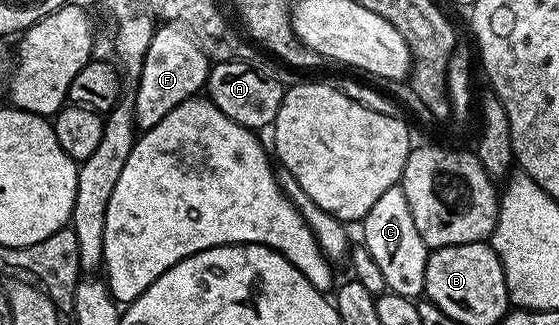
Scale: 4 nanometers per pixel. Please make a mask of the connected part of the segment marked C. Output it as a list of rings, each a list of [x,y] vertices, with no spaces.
[[[400,187],[383,191],[375,207],[371,207],[363,222],[365,237],[363,243],[369,249],[371,259],[379,263],[388,292],[414,299],[425,292],[425,272],[430,250],[423,243],[419,231],[415,231],[415,219],[411,219],[411,207],[407,207],[407,195]]]

